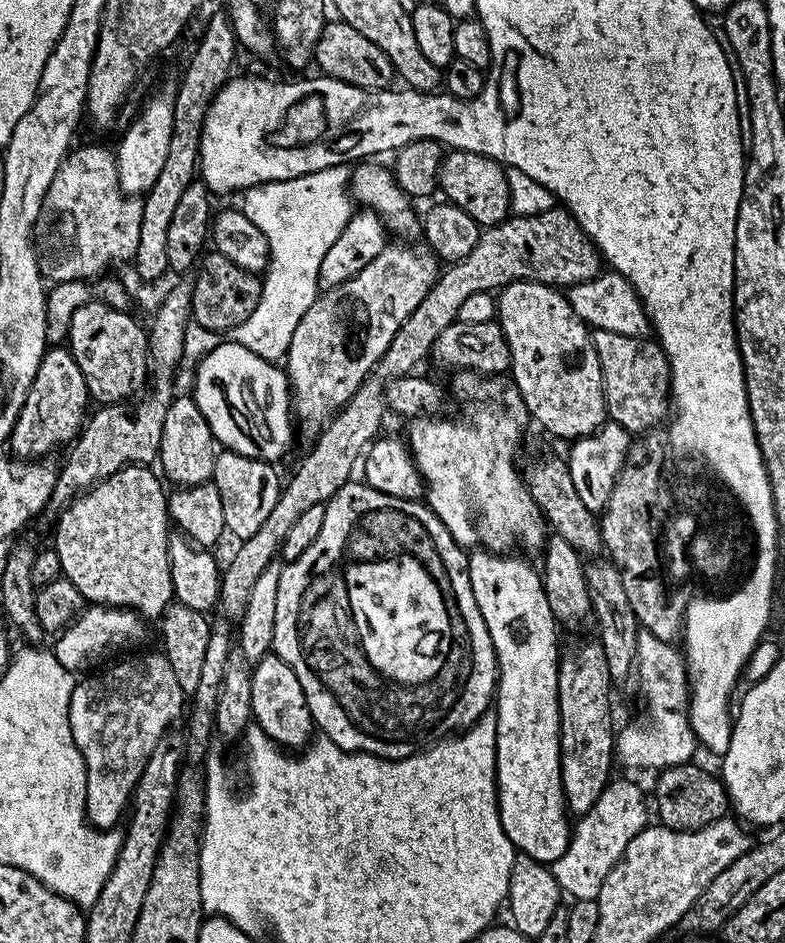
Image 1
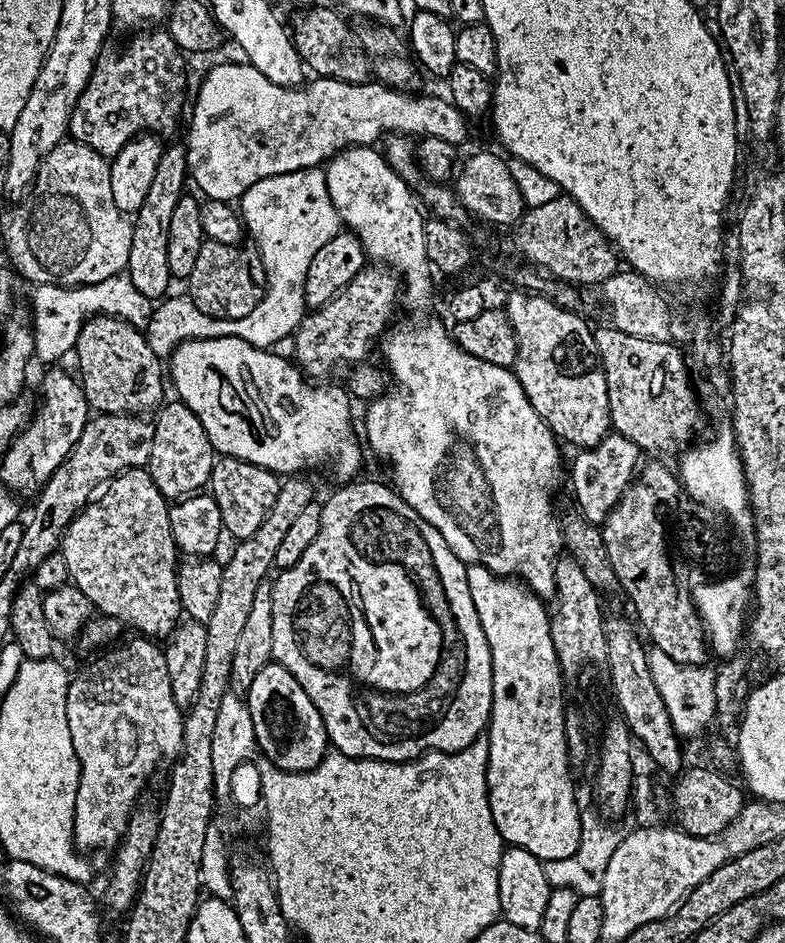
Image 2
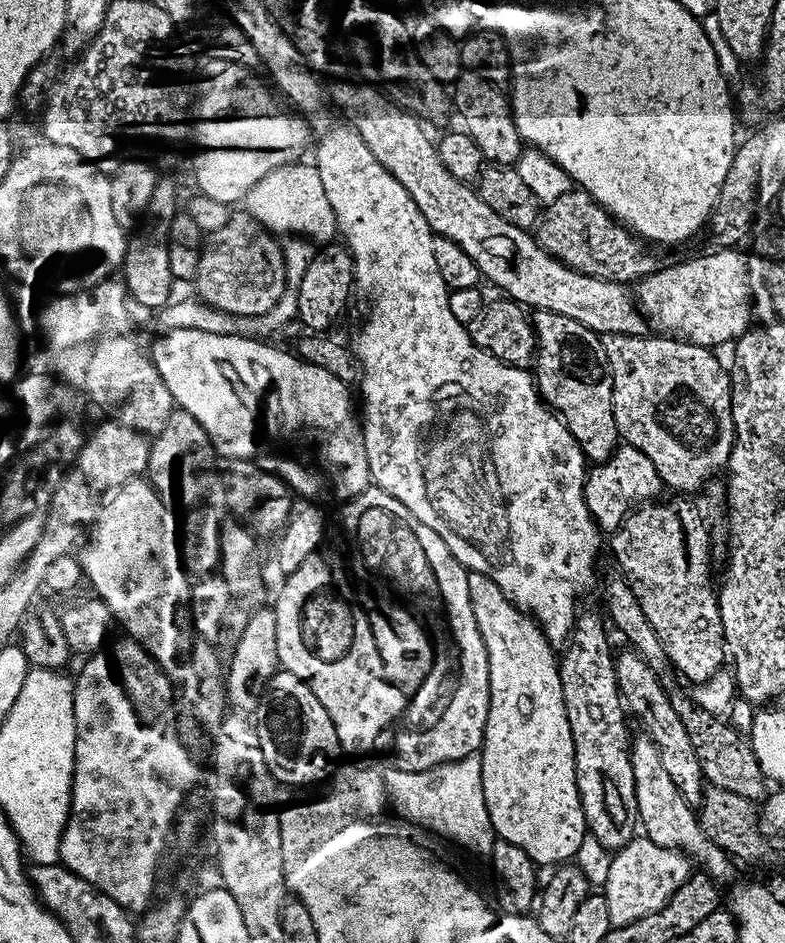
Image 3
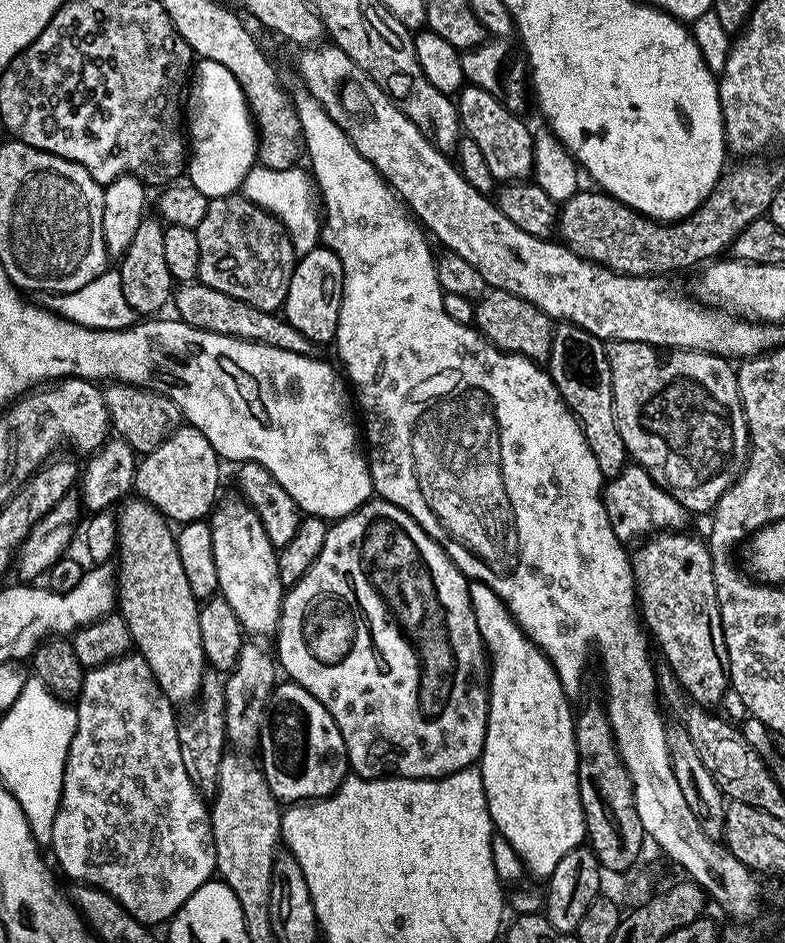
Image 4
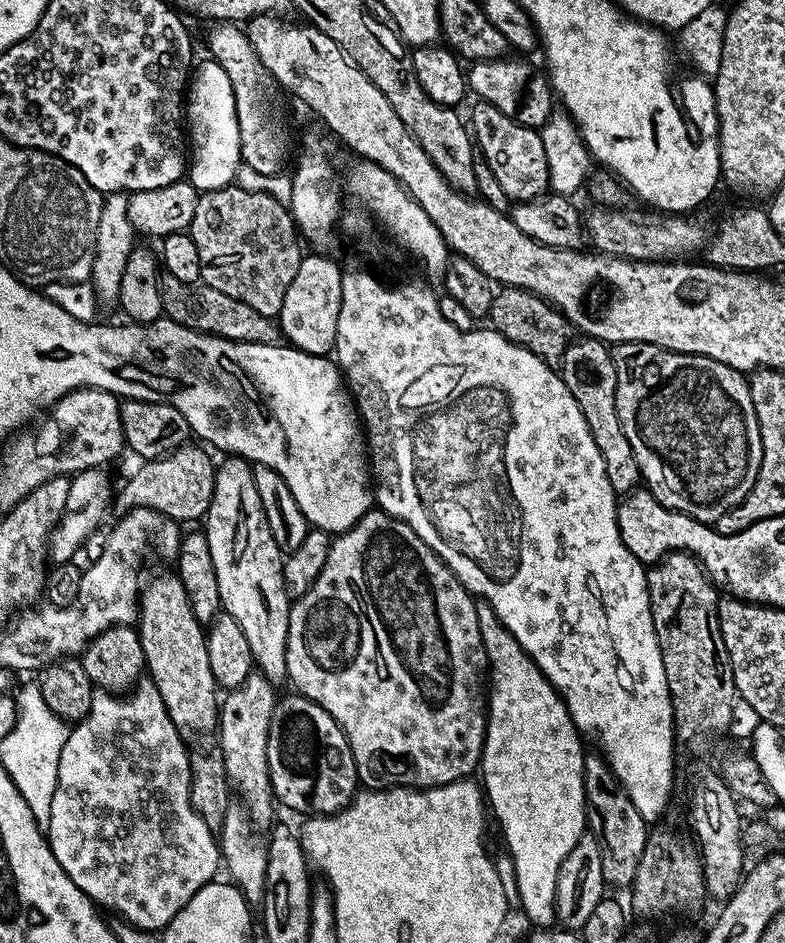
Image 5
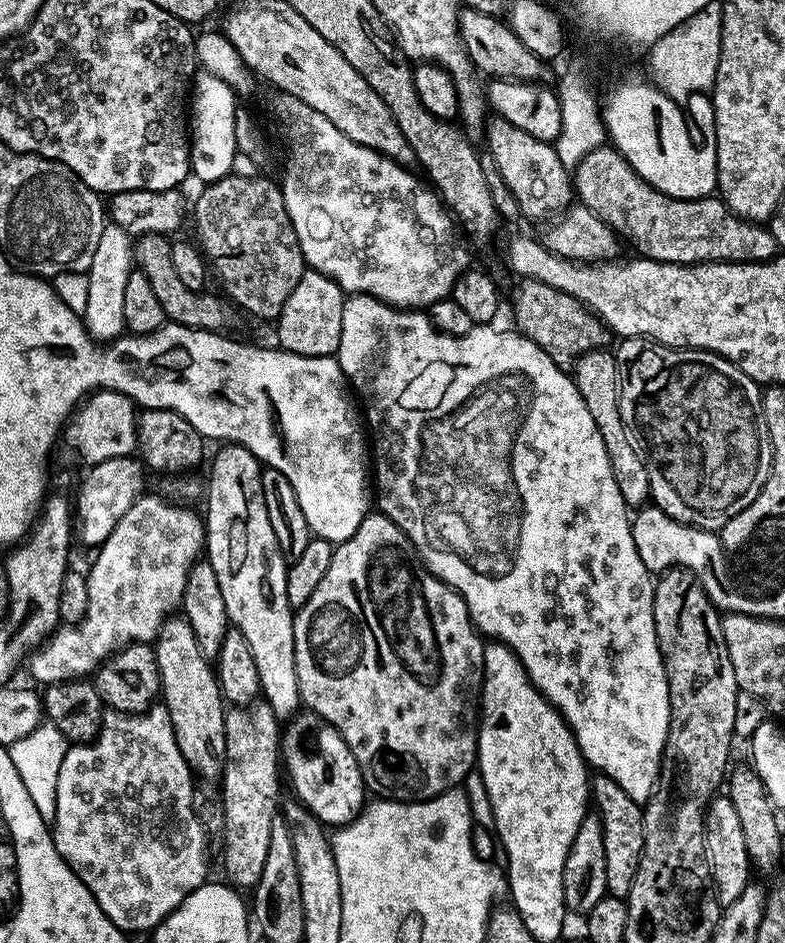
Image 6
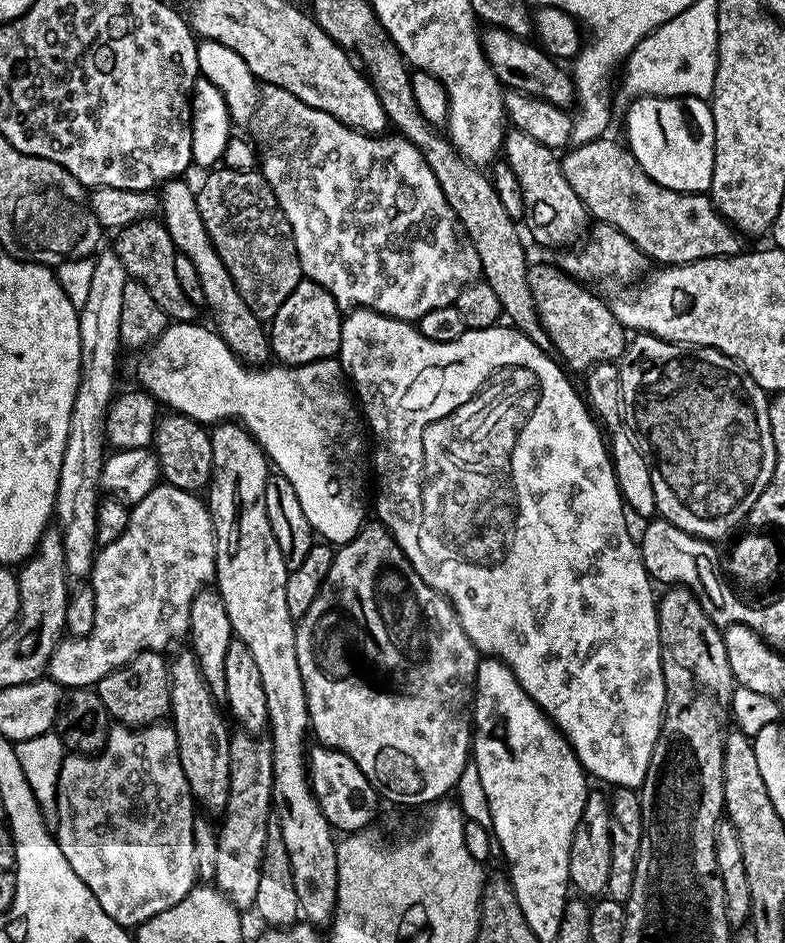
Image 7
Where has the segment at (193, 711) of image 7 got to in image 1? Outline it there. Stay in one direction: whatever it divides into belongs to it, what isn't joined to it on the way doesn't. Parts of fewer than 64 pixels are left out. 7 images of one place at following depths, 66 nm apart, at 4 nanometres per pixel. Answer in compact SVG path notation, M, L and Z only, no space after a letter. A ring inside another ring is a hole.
M129 466L118 470L81 492L54 524L54 547L62 562L63 579L74 582L85 601L96 606L130 608L145 618L160 618L174 600L168 557L170 517L166 488L160 485L161 477L148 466Z

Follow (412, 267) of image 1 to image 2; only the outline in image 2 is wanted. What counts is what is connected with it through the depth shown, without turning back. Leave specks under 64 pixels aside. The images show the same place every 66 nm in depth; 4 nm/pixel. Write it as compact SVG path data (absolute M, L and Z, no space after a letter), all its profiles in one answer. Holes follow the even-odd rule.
M365 266L334 299L305 315L294 333L295 363L309 377L328 378L324 376L330 375L339 364L353 366L367 361L368 351L375 344L377 347L378 341L385 335L388 319L396 304L398 308L401 296L402 284L397 273L387 266Z

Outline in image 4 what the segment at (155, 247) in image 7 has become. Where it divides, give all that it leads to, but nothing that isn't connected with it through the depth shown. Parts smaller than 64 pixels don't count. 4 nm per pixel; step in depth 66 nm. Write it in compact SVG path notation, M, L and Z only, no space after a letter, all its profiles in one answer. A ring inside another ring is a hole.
M199 282L179 285L173 293L172 306L177 310L177 317L194 329L206 329L208 332L234 336L237 340L248 340L252 343L265 343L280 350L302 354L303 357L319 359L322 354L321 345L306 338L304 334L299 334L281 315L258 310L257 307L230 298L229 295Z

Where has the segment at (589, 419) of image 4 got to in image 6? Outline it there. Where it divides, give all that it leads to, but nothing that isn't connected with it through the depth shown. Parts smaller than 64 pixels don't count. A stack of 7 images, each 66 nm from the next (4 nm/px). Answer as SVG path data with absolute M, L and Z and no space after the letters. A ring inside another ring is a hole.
M597 350L577 356L570 375L576 381L578 394L582 394L582 402L586 402L586 410L590 410L590 418L594 418L598 426L598 434L602 434L602 442L610 458L610 470L614 470L614 482L618 482L618 490L624 503L632 510L647 505L652 494L650 474L636 441L632 439L632 433L622 422L620 372L616 368L615 355L608 350Z

